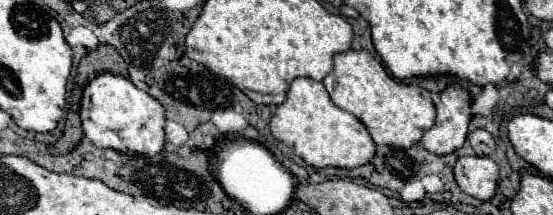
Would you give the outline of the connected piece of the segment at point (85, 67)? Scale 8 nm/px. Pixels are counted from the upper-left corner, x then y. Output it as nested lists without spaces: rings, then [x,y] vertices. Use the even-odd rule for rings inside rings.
[[[101,44],[95,50],[89,50],[81,58],[75,82],[79,84],[79,88],[85,88],[85,84],[89,84],[95,76],[99,76],[103,72],[111,72],[111,74],[127,78],[127,64],[119,56],[119,52],[107,44]]]

